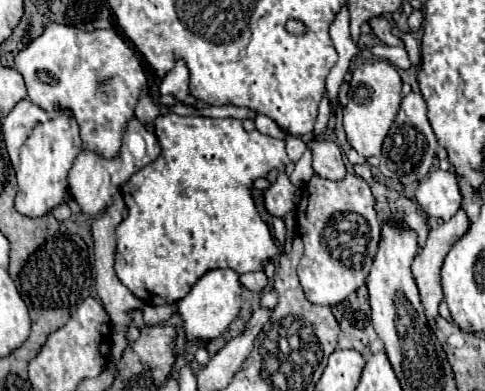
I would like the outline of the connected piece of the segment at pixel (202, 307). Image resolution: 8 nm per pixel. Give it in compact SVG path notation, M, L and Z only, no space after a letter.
M211 269L193 285L193 289L179 301L179 315L185 323L187 337L197 343L207 343L219 337L241 309L241 283L233 269Z

